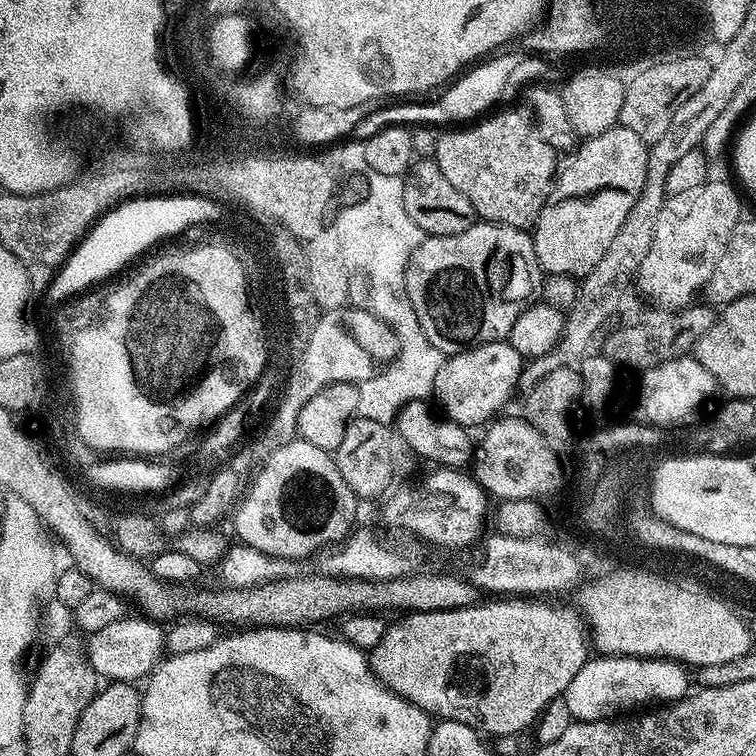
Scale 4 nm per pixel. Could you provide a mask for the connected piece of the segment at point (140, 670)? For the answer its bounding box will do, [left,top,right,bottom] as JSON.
[86,615,165,681]

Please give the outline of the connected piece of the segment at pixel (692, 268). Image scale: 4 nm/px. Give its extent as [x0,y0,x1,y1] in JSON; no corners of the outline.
[635,178,741,310]

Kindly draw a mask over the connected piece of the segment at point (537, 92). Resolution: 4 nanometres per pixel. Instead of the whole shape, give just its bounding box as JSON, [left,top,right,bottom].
[434,87,574,230]

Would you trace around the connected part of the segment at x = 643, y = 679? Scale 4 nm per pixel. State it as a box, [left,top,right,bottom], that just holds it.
[562,655,690,721]

